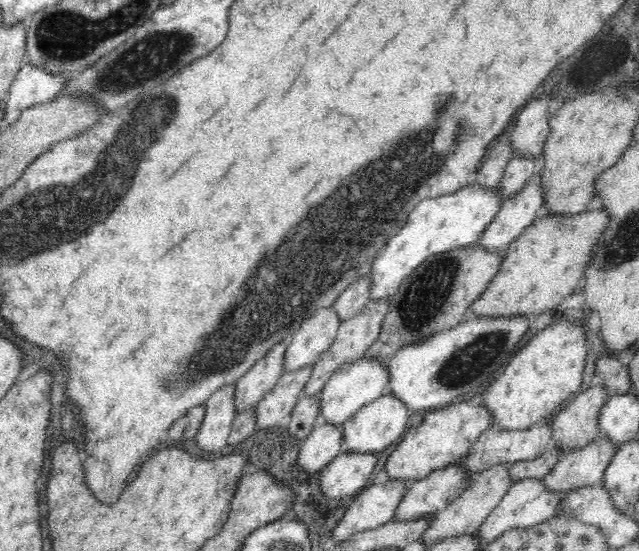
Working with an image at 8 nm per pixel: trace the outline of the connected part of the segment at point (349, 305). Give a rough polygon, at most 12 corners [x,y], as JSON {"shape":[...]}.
{"shape":[[368,274],[340,293],[332,312],[355,317],[369,301]]}

